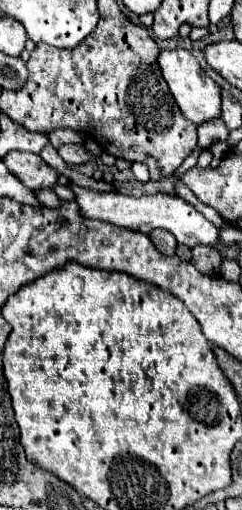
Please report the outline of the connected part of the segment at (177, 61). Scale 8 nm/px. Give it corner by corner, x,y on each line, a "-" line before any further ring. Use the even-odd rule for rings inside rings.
163,50
159,54
159,68
163,78
167,80
173,98
177,100
181,114
193,122
193,124
203,124
215,118
221,118
221,88
201,70
201,66
197,64
197,60
193,58
191,52
187,50

